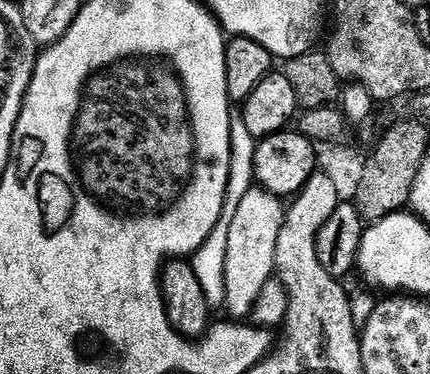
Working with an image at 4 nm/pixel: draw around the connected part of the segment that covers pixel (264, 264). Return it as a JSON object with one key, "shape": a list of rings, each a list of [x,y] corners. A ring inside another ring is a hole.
{"shape":[[[261,186],[250,188],[240,198],[232,226],[228,226],[228,250],[224,254],[224,311],[231,321],[242,322],[251,315],[265,284],[275,275],[276,238],[280,238],[285,217],[283,201]]]}

